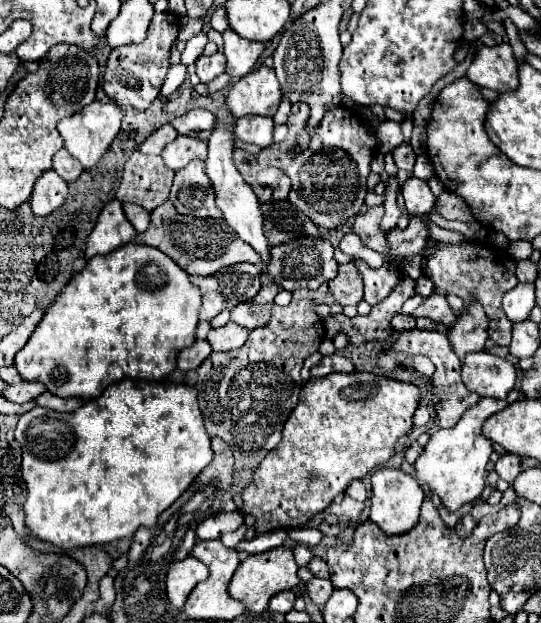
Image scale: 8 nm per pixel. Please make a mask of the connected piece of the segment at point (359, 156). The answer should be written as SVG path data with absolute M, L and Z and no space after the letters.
M294 104L288 118L290 130L286 140L260 150L258 160L260 166L274 166L288 174L292 180L288 202L296 204L296 208L300 208L316 226L332 230L354 218L364 206L366 178L370 174L370 160L376 152L376 136L360 116L340 108L340 112L324 114L308 148L292 152L292 148L296 148L296 136L306 128L306 124L308 106Z

